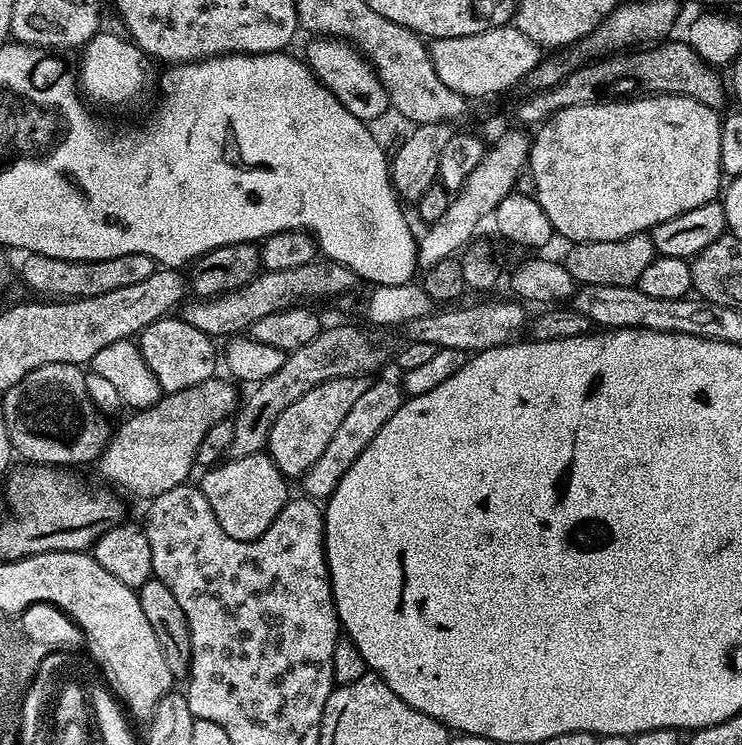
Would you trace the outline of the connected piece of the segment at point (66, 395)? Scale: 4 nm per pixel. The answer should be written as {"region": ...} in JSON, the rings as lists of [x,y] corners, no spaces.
{"region":[[[47,364],[22,378],[9,392],[3,393],[4,412],[2,418],[6,422],[8,437],[12,443],[12,451],[21,461],[28,464],[46,464],[49,466],[76,466],[72,464],[88,464],[99,461],[108,444],[110,435],[109,421],[103,412],[99,412],[90,402],[84,389],[84,372],[75,364]]]}

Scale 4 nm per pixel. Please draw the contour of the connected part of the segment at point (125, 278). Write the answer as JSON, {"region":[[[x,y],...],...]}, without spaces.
{"region":[[[37,252],[25,255],[20,264],[20,276],[24,284],[40,298],[67,298],[70,300],[89,300],[98,294],[110,294],[122,286],[134,286],[142,278],[150,278],[158,267],[155,260],[146,254],[122,254],[122,258],[106,258],[98,262],[78,262],[50,258]]]}

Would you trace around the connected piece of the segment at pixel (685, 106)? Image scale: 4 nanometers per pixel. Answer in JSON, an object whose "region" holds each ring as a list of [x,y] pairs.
{"region":[[[644,94],[641,100],[616,100],[613,104],[597,102],[583,104],[582,106],[570,106],[561,112],[553,112],[549,120],[544,121],[535,129],[530,140],[527,171],[532,171],[532,184],[536,201],[546,210],[546,218],[550,218],[552,231],[557,237],[565,236],[569,242],[614,242],[615,239],[626,238],[628,235],[648,232],[658,222],[666,222],[666,218],[678,218],[678,214],[686,214],[686,210],[694,210],[703,204],[713,203],[721,195],[722,169],[720,166],[720,125],[722,116],[717,109],[706,106],[694,98],[685,96],[669,96],[667,94]]]}

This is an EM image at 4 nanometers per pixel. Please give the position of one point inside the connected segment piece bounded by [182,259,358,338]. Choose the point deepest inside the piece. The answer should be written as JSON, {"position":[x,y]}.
{"position":[269,292]}

